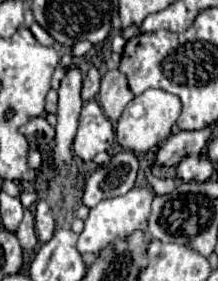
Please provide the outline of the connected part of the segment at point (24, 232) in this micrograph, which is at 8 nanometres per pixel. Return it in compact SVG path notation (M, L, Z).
M30 209L24 211L24 219L16 231L16 237L20 239L20 245L26 251L34 251L34 247L38 245L38 237L36 237L36 229L34 229L34 213Z

